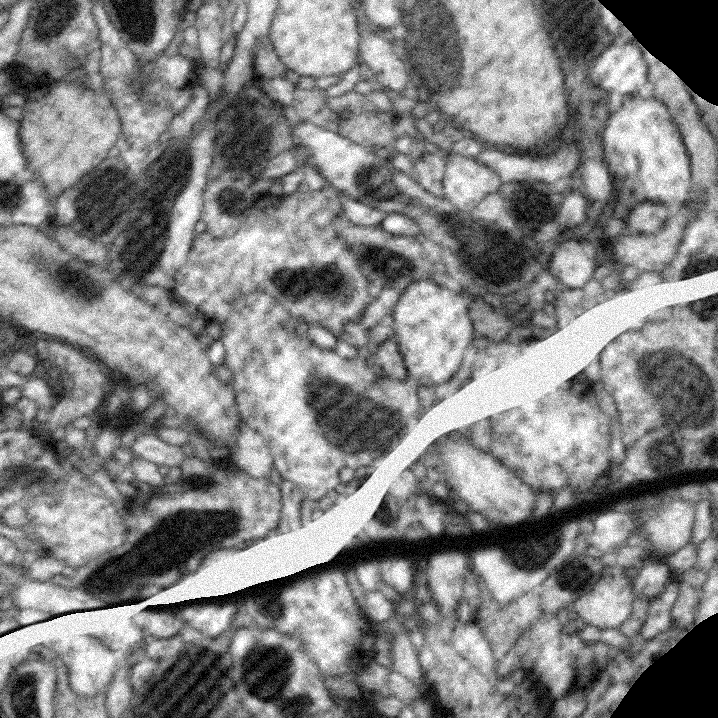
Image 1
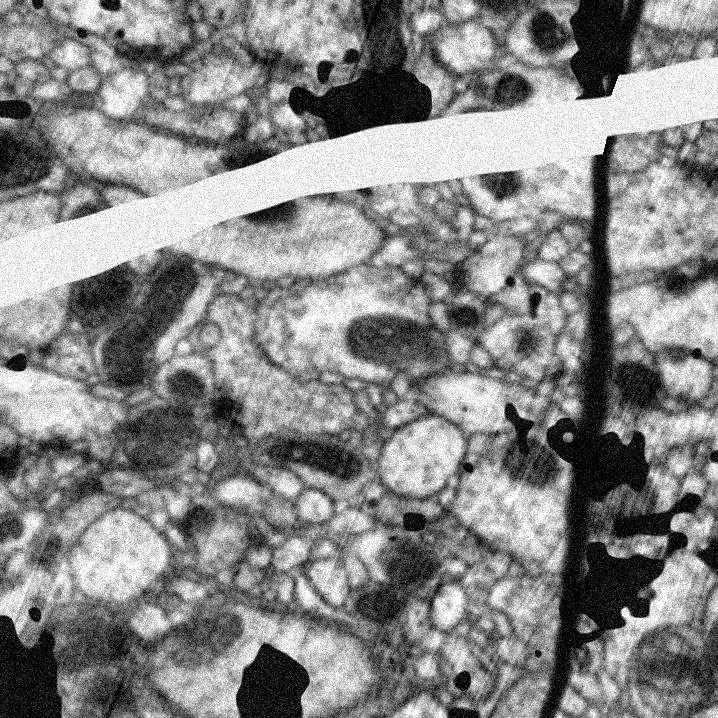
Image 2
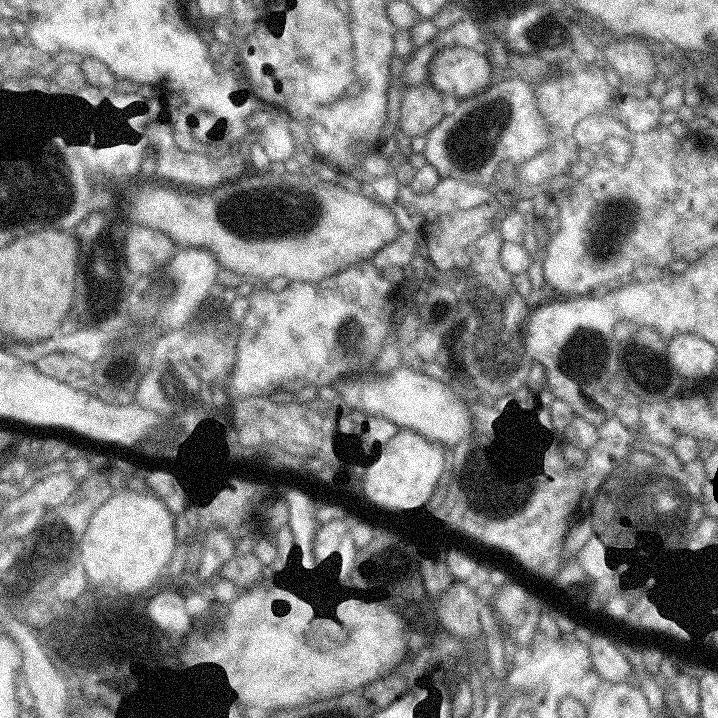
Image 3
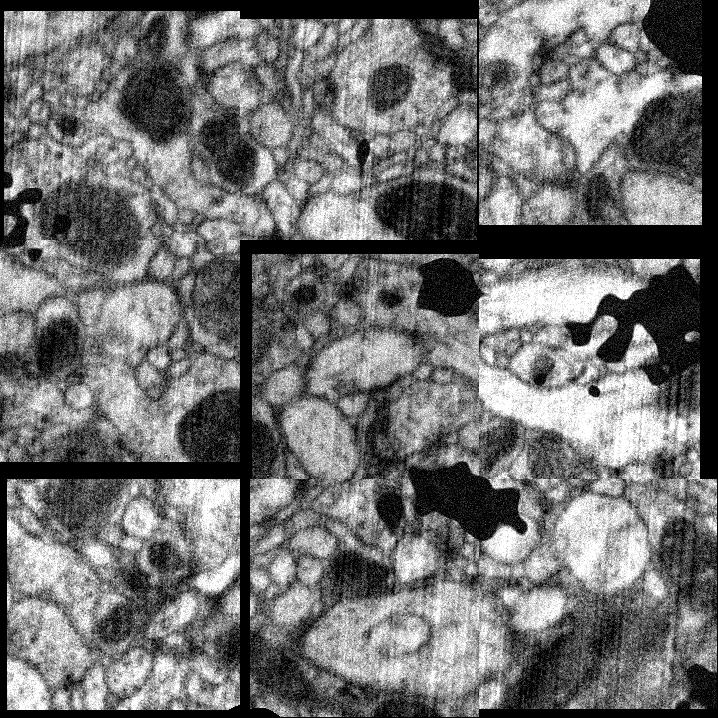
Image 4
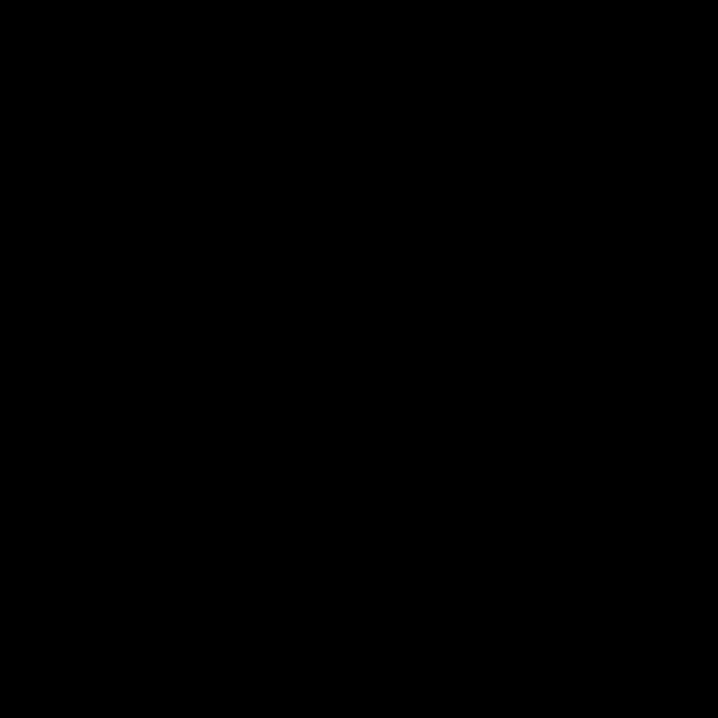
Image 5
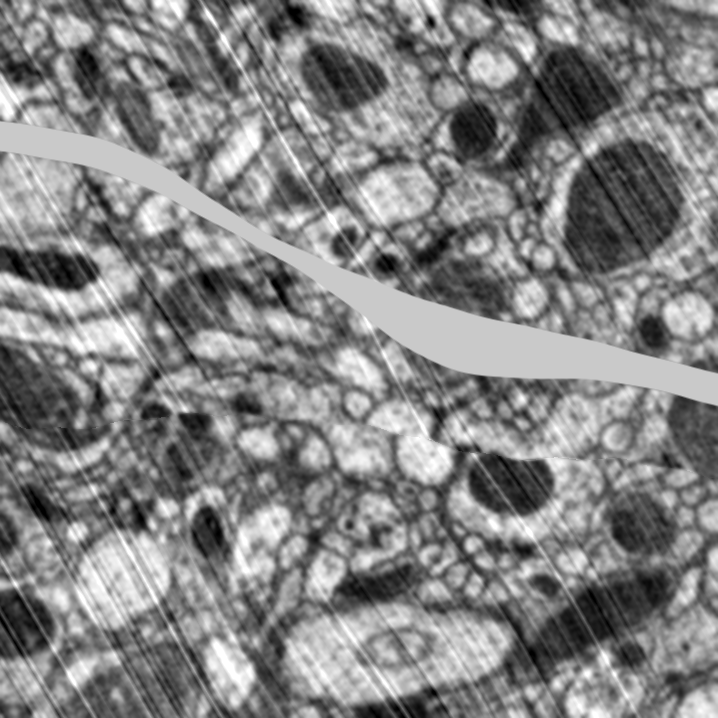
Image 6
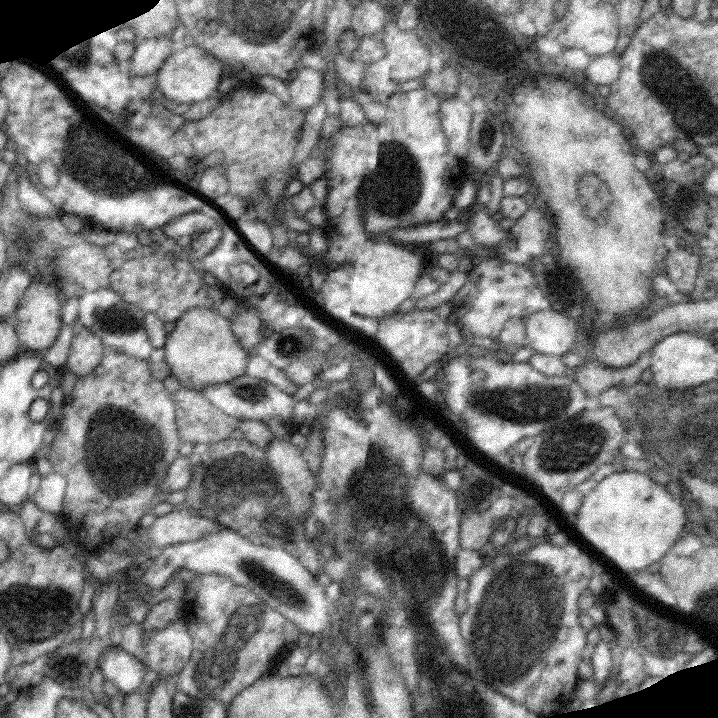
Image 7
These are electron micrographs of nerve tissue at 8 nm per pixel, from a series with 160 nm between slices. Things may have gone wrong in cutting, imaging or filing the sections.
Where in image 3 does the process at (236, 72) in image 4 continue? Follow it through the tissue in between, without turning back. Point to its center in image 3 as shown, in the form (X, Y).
(462, 73)

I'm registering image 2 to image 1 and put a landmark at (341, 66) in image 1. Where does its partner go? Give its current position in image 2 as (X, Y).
(156, 552)

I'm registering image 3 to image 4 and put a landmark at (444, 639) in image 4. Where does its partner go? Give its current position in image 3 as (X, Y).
(297, 643)

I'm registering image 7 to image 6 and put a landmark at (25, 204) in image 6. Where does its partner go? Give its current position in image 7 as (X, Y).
(320, 716)

